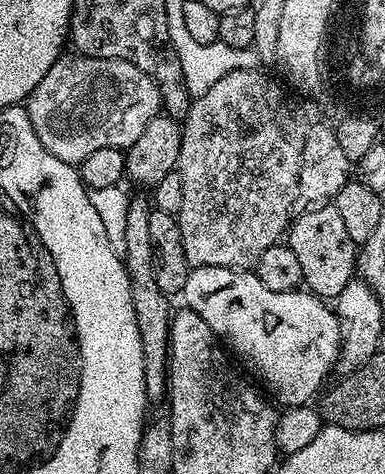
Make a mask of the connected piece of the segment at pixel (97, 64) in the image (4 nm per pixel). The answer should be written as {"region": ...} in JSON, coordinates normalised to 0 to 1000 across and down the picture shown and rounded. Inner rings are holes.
{"region":[[[205,112],[158,114],[130,137],[119,162],[88,179],[68,211],[68,238],[78,247],[83,278],[99,281],[99,297],[158,344],[203,348],[252,314],[306,310],[330,314],[358,297],[358,287],[405,243],[418,241],[416,190],[410,179],[369,146],[325,124],[257,124]]]}

